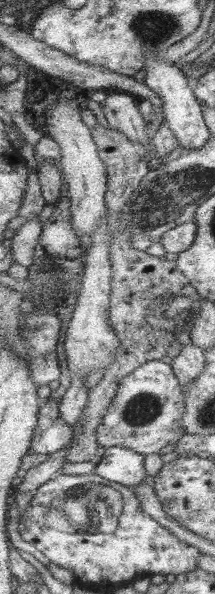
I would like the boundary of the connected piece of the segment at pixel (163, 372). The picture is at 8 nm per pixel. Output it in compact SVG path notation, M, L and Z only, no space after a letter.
M164 360L148 361L120 381L117 396L96 430L98 443L105 449L125 447L145 456L159 453L167 445L177 445L185 436L181 429L184 393L172 364Z

